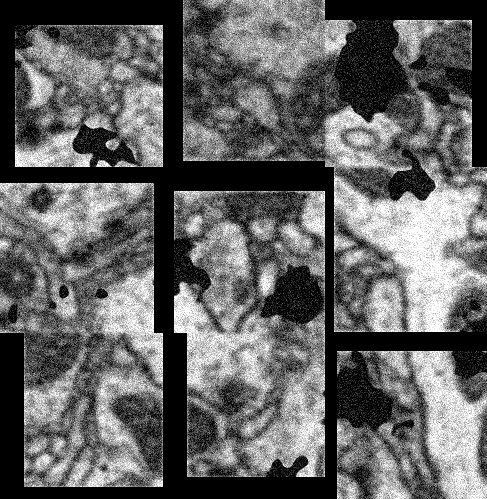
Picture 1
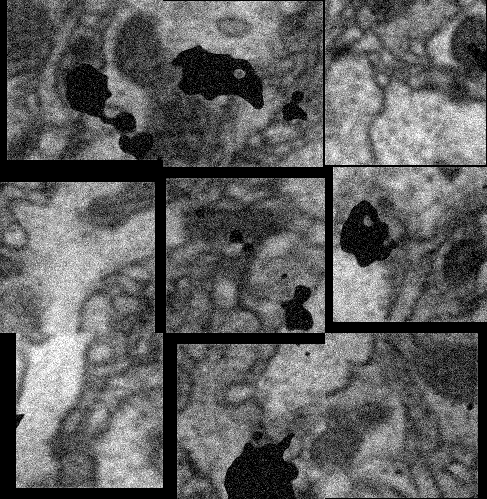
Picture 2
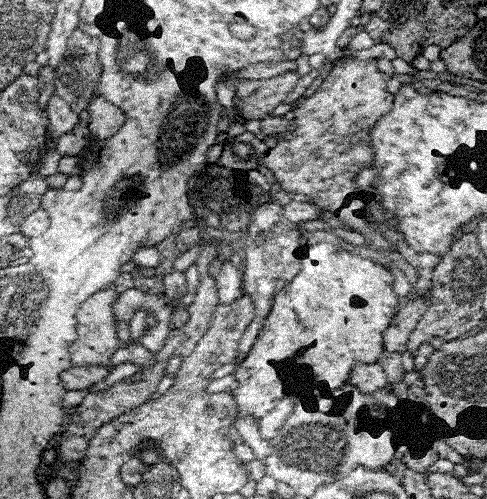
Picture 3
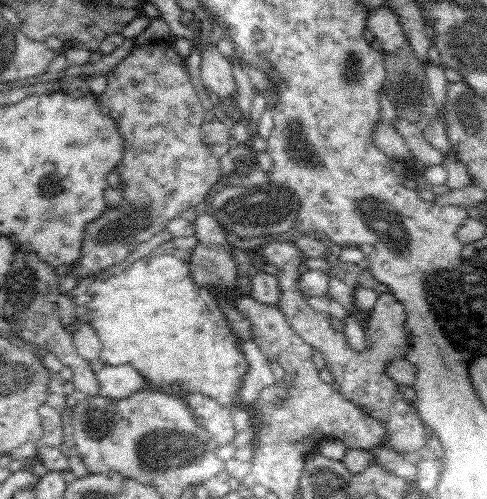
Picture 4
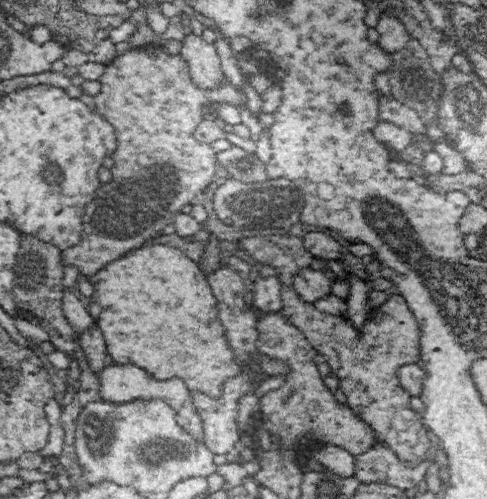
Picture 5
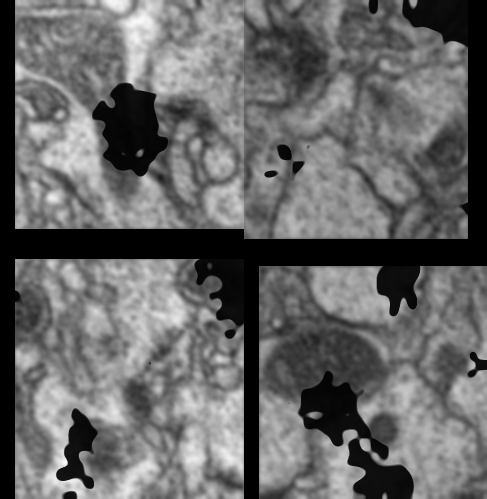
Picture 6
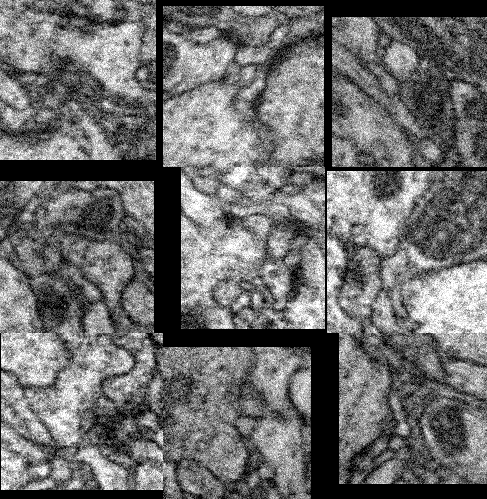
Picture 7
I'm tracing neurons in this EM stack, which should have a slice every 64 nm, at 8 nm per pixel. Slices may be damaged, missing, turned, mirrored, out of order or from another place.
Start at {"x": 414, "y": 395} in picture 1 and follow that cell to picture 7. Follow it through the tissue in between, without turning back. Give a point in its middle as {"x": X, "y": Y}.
{"x": 255, "y": 405}

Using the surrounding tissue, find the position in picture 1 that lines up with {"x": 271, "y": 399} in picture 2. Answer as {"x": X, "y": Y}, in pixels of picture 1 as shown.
{"x": 257, "y": 366}

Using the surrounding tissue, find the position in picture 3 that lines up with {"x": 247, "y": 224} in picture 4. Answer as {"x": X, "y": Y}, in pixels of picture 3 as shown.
{"x": 234, "y": 213}

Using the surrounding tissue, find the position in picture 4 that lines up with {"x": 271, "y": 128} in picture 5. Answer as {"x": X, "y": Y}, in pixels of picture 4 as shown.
{"x": 273, "y": 133}

